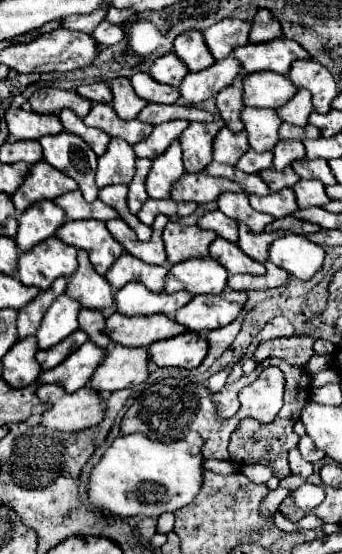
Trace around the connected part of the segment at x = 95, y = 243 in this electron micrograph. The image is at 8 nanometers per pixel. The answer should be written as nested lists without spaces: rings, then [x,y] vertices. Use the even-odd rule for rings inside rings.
[[[69,220],[57,230],[57,238],[75,248],[83,248],[101,276],[105,276],[111,264],[123,254],[123,246],[99,220]]]

